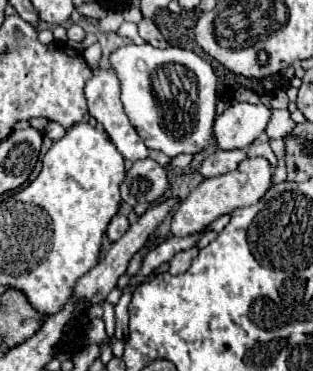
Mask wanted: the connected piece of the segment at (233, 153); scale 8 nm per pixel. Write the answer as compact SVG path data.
M218 148L214 154L204 158L204 162L196 168L196 172L202 174L204 178L220 176L220 174L234 170L244 158L246 158L244 150L220 150Z

